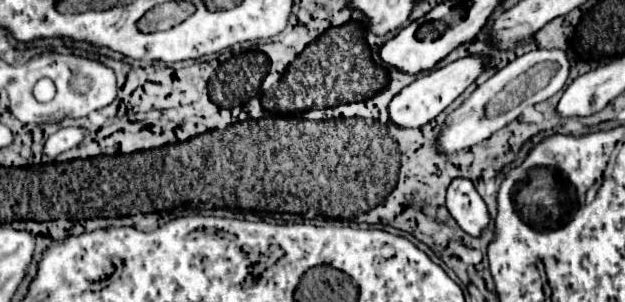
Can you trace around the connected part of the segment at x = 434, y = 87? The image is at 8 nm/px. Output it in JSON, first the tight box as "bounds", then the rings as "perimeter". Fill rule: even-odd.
{"bounds":[389,55,489,127],"perimeter":[[[467,55],[463,59],[457,59],[453,63],[447,63],[445,67],[431,69],[429,73],[417,77],[409,87],[401,89],[389,103],[389,115],[391,121],[399,127],[423,127],[425,123],[433,121],[441,111],[447,109],[485,69],[489,67],[489,57],[481,55]]]}

